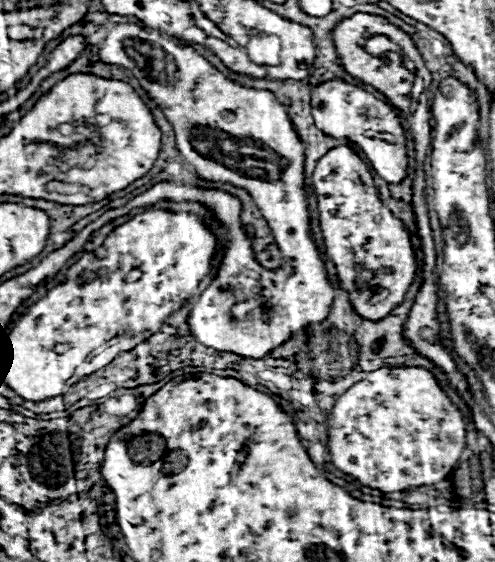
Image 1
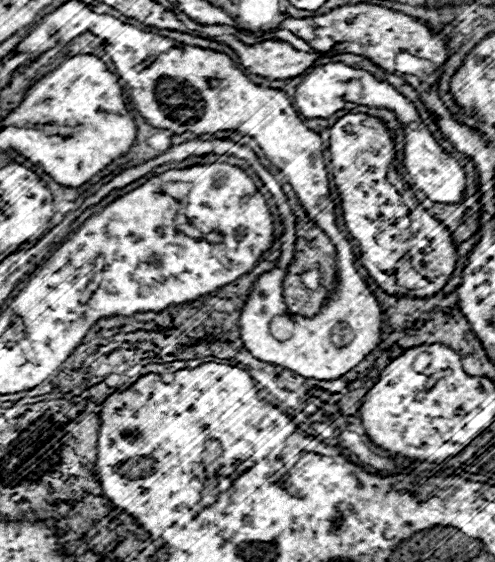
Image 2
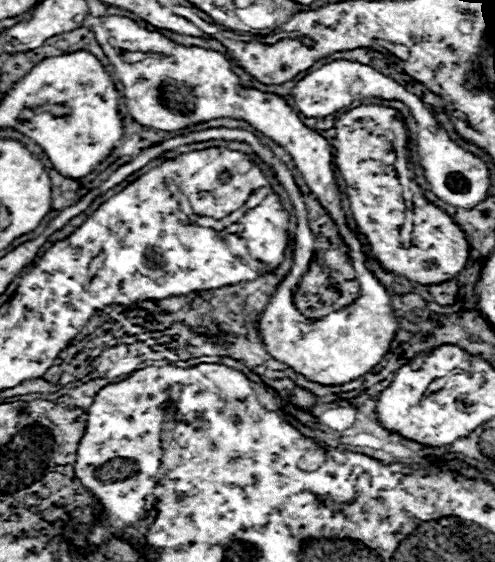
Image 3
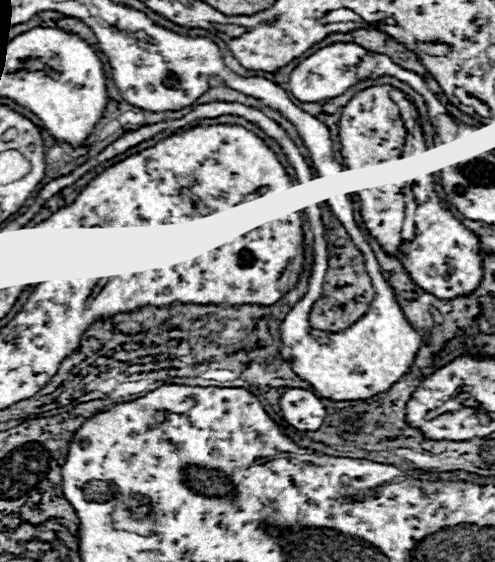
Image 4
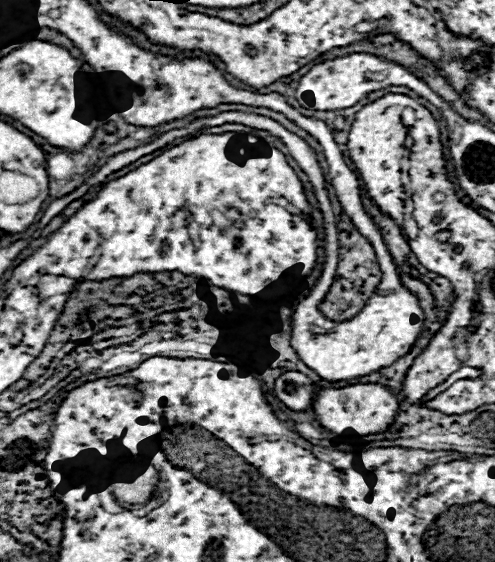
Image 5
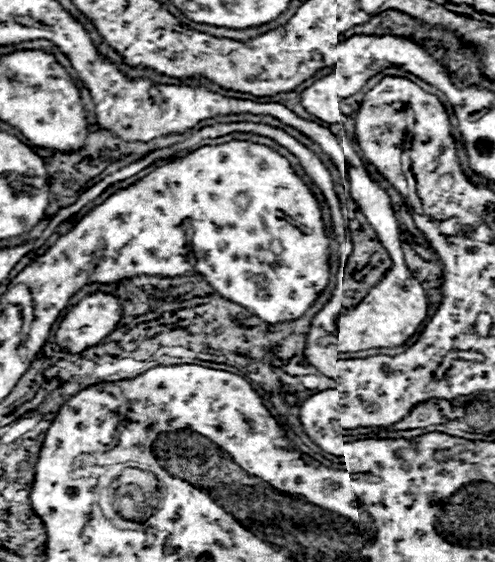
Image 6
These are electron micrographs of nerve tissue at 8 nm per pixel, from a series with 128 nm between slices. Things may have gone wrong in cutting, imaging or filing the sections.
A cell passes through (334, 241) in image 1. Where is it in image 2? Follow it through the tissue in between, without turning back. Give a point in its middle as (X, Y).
(385, 218)

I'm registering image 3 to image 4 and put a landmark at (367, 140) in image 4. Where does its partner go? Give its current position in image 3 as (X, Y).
(369, 151)

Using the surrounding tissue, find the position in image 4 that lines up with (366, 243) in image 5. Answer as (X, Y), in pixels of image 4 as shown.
(368, 254)

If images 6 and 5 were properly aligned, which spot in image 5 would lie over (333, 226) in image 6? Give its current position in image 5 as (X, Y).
(332, 212)

